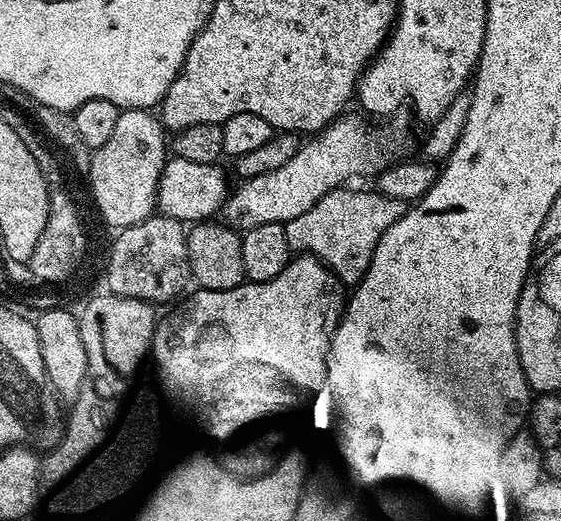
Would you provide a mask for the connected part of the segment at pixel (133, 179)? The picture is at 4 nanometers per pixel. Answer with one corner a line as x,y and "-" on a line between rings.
147,109
120,110
109,141
90,152
91,195
100,217
114,229
145,221
157,207
157,185
169,158
169,135
160,116
151,114
155,113

